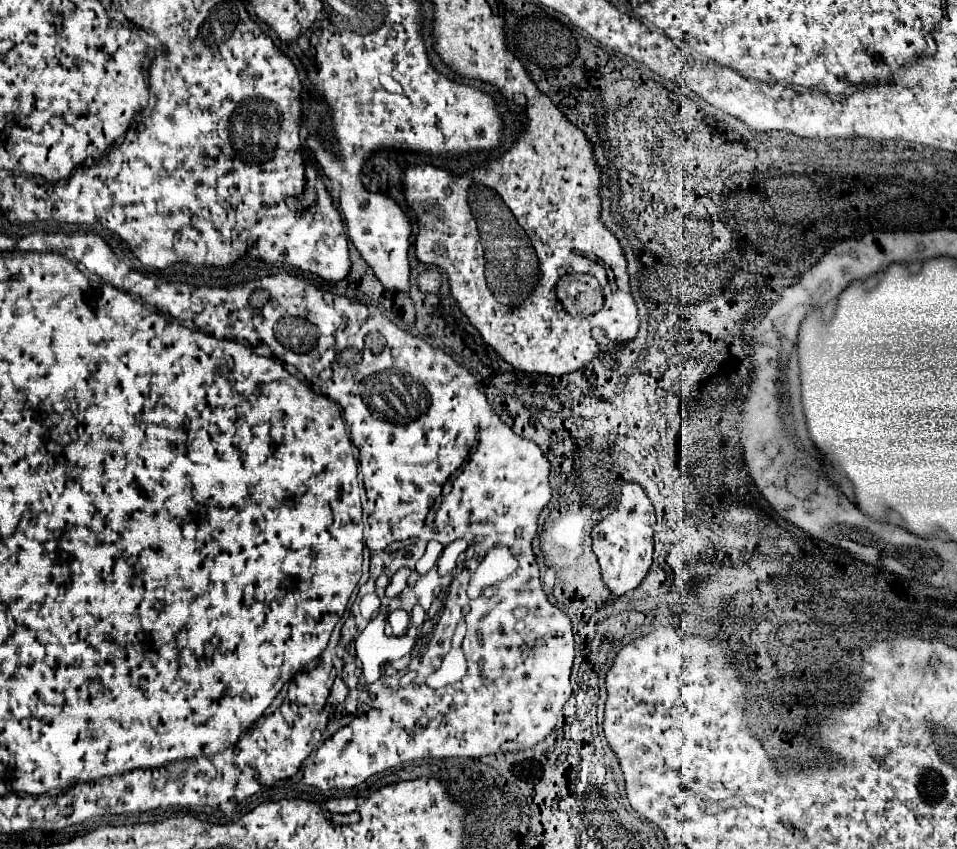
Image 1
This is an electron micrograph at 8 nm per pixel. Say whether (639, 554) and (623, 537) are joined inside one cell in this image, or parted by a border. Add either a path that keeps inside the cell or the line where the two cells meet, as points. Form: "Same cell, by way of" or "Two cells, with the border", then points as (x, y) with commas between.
Same cell, by way of (631, 543)

